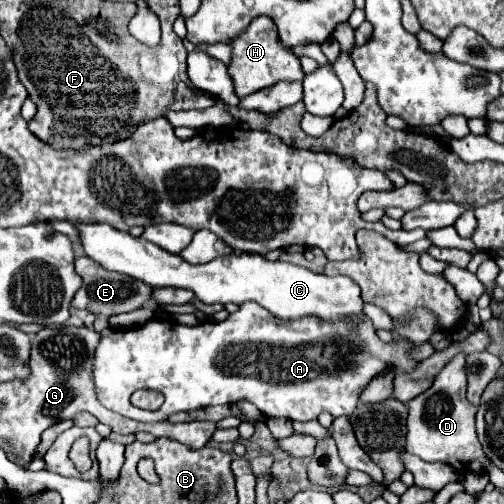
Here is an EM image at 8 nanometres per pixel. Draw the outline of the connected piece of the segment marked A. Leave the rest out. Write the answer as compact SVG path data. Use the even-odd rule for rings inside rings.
M245 302L223 322L205 320L197 326L183 326L171 320L153 318L139 328L115 330L109 336L103 336L95 348L93 376L97 400L107 410L113 410L137 422L161 422L175 412L191 412L177 408L207 408L217 404L235 404L239 400L249 400L267 418L305 422L315 420L321 412L329 412L333 418L351 416L361 392L375 376L391 368L397 374L409 374L417 368L419 360L411 356L411 350L413 342L407 338L391 342L379 340L371 320L365 314L345 316L335 322L319 316L301 316L285 320L277 318L257 302ZM141 388L161 392L165 396L163 406L155 412L135 408L129 402L129 398L135 390Z

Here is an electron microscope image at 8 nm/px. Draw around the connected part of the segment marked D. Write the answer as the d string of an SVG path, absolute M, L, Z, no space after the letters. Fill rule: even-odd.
M459 352L443 372L435 378L435 384L417 396L415 400L407 402L407 452L419 456L425 462L445 462L455 470L471 470L475 474L483 474L489 466L489 460L477 440L475 432L475 412L477 406L467 404L465 388L467 388L467 374L465 374L467 354Z

